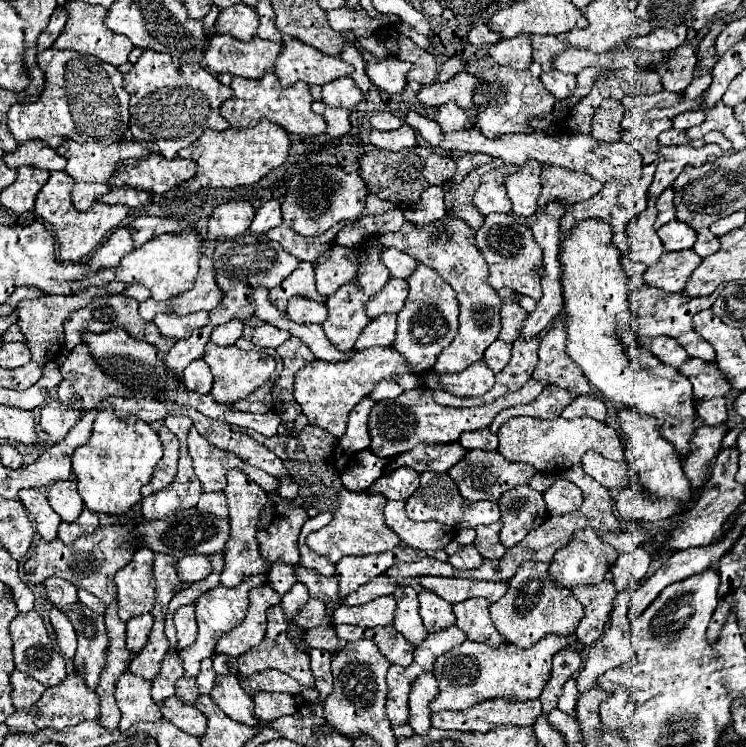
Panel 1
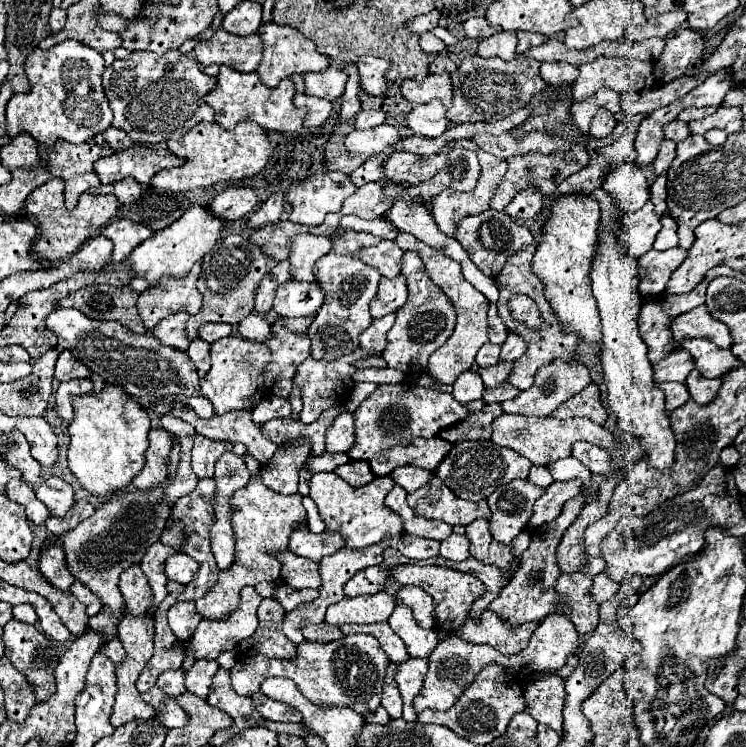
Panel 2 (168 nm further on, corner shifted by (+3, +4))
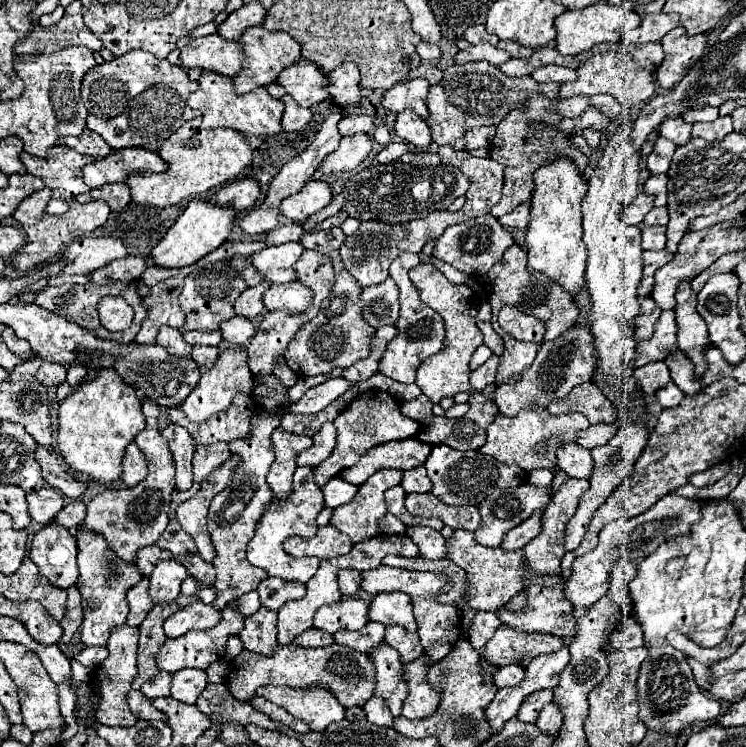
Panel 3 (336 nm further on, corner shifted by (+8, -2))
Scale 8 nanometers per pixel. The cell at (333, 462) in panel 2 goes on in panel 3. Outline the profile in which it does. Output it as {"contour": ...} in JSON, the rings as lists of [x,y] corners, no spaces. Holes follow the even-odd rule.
{"contour":[[[312,466],[296,468],[290,496],[286,500],[278,500],[274,496],[270,508],[266,508],[266,512],[262,514],[262,520],[256,526],[254,538],[248,542],[248,550],[246,550],[248,562],[252,566],[258,566],[258,568],[266,570],[268,576],[276,576],[276,578],[282,578],[282,580],[288,580],[288,582],[302,582],[302,584],[306,584],[316,574],[320,560],[318,558],[292,558],[290,554],[286,554],[282,550],[282,542],[286,538],[290,538],[290,536],[303,538],[315,536],[316,530],[318,530],[316,516],[324,508],[324,500],[322,498],[324,498],[322,490],[314,482],[314,468]]]}

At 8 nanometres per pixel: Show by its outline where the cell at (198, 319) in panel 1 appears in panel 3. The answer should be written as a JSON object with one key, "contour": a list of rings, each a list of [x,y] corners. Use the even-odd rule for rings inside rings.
{"contour":[[[162,326],[156,338],[156,344],[164,346],[172,356],[190,356],[192,346],[184,342],[182,334],[170,326]]]}

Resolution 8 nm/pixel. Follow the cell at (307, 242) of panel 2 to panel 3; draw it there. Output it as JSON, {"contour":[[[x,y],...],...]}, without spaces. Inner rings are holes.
{"contour":[[[286,242],[280,246],[268,246],[250,256],[250,264],[258,268],[264,280],[272,284],[284,284],[296,280],[294,262],[300,258],[304,248],[298,242]]]}

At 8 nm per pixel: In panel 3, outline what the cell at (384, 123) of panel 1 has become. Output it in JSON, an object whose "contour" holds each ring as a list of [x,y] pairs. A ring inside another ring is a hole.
{"contour":[[[344,116],[338,122],[338,130],[342,136],[354,136],[354,134],[370,134],[372,130],[372,116]]]}

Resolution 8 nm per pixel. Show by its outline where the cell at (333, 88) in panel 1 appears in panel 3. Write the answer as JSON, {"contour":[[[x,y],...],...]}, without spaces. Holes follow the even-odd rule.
{"contour":[[[300,60],[292,64],[290,68],[278,74],[276,82],[286,88],[286,92],[296,100],[298,106],[304,106],[304,108],[310,108],[328,98],[328,92],[326,92],[328,80],[314,62]]]}

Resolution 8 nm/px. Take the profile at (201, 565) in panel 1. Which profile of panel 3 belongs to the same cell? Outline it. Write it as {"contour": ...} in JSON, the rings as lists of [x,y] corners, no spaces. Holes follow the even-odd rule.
{"contour":[[[160,560],[154,566],[154,572],[148,576],[150,588],[148,594],[154,604],[166,606],[172,604],[180,594],[180,584],[188,576],[186,568],[176,560]]]}

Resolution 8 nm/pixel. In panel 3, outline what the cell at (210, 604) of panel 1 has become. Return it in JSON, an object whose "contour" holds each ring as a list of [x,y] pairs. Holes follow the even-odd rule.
{"contour":[[[258,408],[254,416],[250,418],[250,436],[246,440],[234,440],[228,442],[228,448],[232,454],[240,456],[238,470],[234,470],[232,482],[222,490],[218,496],[212,498],[210,512],[208,512],[208,532],[216,550],[216,558],[212,560],[216,568],[216,602],[214,608],[222,610],[228,602],[240,598],[242,594],[248,594],[250,590],[256,590],[258,584],[268,576],[264,570],[252,566],[246,560],[246,546],[250,538],[254,536],[256,524],[262,518],[266,506],[272,500],[270,486],[266,482],[266,474],[274,462],[274,448],[272,448],[272,432],[280,426],[280,418],[276,416],[276,410]]]}

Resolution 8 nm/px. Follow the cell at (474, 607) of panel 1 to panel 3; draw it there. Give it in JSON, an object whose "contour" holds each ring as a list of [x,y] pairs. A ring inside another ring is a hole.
{"contour":[[[500,626],[492,640],[488,640],[484,656],[496,666],[508,666],[518,664],[522,668],[528,668],[530,660],[538,654],[556,652],[564,646],[562,638],[550,636],[550,634],[520,634],[514,628]]]}

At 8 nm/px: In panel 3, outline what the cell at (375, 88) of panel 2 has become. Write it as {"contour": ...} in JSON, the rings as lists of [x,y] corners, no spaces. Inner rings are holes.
{"contour":[[[342,64],[340,68],[326,74],[328,78],[328,94],[338,106],[360,102],[360,74],[354,64]]]}

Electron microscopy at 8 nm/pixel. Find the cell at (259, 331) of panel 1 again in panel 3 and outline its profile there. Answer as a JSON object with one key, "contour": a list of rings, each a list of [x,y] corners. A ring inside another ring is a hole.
{"contour":[[[234,316],[232,320],[226,320],[220,324],[220,334],[226,342],[242,346],[246,344],[252,336],[254,336],[254,326],[248,318],[242,316]]]}

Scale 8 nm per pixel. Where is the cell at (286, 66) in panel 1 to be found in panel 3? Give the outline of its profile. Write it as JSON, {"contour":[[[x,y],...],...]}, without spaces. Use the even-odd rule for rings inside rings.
{"contour":[[[254,26],[254,28],[248,28],[238,42],[242,44],[242,50],[244,50],[244,62],[238,74],[232,78],[232,82],[240,94],[272,84],[278,72],[282,72],[284,68],[300,60],[300,46],[286,32],[270,32],[264,26]]]}

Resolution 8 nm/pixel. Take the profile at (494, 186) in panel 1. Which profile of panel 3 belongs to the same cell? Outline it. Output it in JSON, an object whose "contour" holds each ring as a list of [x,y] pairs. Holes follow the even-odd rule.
{"contour":[[[532,96],[528,102],[526,102],[526,110],[514,110],[514,112],[508,112],[502,122],[496,126],[496,136],[492,138],[490,142],[490,158],[500,162],[504,166],[504,192],[502,192],[502,198],[500,202],[490,210],[490,214],[494,218],[500,218],[504,216],[506,212],[510,212],[514,206],[522,204],[522,202],[530,202],[532,198],[532,188],[534,188],[534,182],[532,182],[532,174],[536,168],[548,164],[550,160],[554,160],[556,156],[568,156],[578,168],[580,172],[586,170],[588,166],[588,158],[570,144],[570,136],[566,134],[560,134],[560,132],[554,132],[554,130],[542,130],[542,132],[532,132],[528,126],[532,120],[540,120],[540,122],[546,122],[546,124],[558,124],[562,118],[552,110],[556,108],[558,104],[558,98],[550,100],[546,96]]]}

